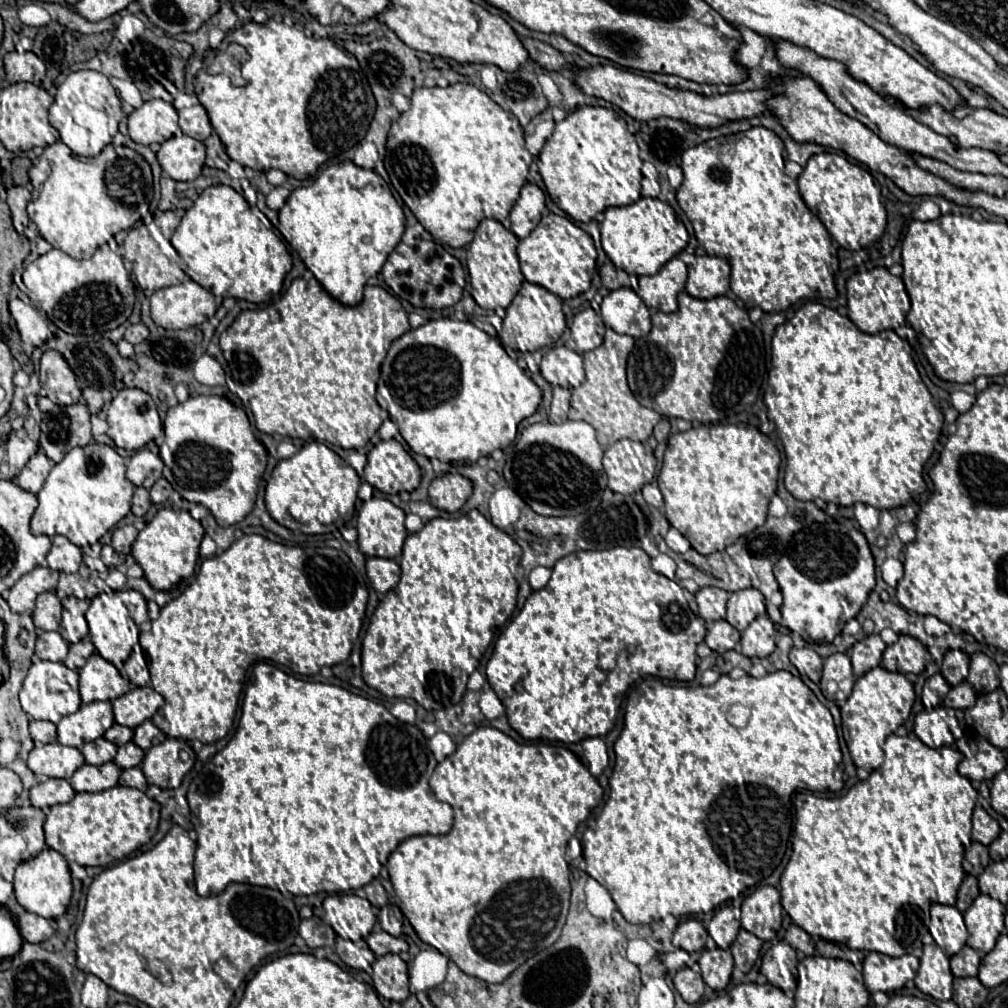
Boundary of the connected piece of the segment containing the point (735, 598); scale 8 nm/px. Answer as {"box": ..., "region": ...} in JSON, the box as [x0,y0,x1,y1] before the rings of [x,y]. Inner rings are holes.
{"box":[725,587,765,631],"region":[[[749,587],[749,589],[733,591],[729,595],[725,621],[731,623],[737,631],[745,631],[749,627],[749,623],[757,615],[763,615],[763,613],[765,613],[765,599],[763,599],[763,595],[757,589]]]}

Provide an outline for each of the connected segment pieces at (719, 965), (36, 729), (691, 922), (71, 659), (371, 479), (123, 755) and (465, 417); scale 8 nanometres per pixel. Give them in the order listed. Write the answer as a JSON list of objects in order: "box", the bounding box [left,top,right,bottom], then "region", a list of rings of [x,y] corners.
[{"box":[699,949,733,991],"region":[[[705,949],[699,957],[699,967],[701,967],[701,977],[703,981],[715,989],[723,991],[729,985],[731,971],[733,971],[733,957],[731,951],[725,949]]]},{"box":[29,721,57,743],"region":[[[31,721],[29,733],[37,743],[55,743],[57,741],[57,727],[51,721]]]},{"box":[673,919,707,953],"region":[[[683,919],[673,935],[673,945],[685,949],[687,953],[695,953],[705,949],[707,937],[707,929],[697,919]]]},{"box":[63,637,95,671],"region":[[[83,637],[79,643],[69,645],[69,655],[67,655],[67,659],[65,659],[63,663],[65,663],[69,669],[79,671],[93,653],[95,653],[95,645],[91,643],[89,637]]]},{"box":[365,439,421,495],"region":[[[389,439],[377,443],[367,453],[365,481],[387,495],[399,491],[411,493],[421,481],[421,469],[399,441]]]},{"box":[115,741,145,769],"region":[[[129,741],[129,745],[121,745],[117,755],[115,755],[115,763],[121,769],[129,769],[129,767],[137,767],[145,757],[145,751],[141,747],[137,747],[133,741]]]},{"box":[379,317,541,463],"region":[[[449,317],[427,321],[393,341],[381,365],[381,381],[389,393],[387,397],[383,393],[379,403],[389,411],[407,445],[419,455],[445,463],[475,463],[495,449],[505,449],[517,437],[519,421],[533,415],[541,403],[541,389],[507,355],[499,339],[487,335],[471,321]]]}]

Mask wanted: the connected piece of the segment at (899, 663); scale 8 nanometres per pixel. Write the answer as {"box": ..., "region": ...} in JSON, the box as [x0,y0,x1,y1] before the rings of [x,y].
{"box":[881,635,927,675],"region":[[[899,635],[897,643],[885,649],[881,665],[887,671],[897,671],[903,675],[905,673],[919,675],[925,669],[925,655],[927,655],[927,649],[919,639],[909,635]]]}

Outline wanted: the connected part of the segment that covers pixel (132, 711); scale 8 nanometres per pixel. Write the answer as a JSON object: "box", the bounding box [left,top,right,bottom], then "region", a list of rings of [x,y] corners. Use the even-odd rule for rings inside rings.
{"box":[113,685,163,729],"region":[[[149,685],[145,687],[135,687],[129,693],[117,697],[113,701],[113,713],[115,721],[119,725],[135,729],[141,725],[145,719],[151,719],[153,713],[163,705],[163,697],[153,691]]]}

